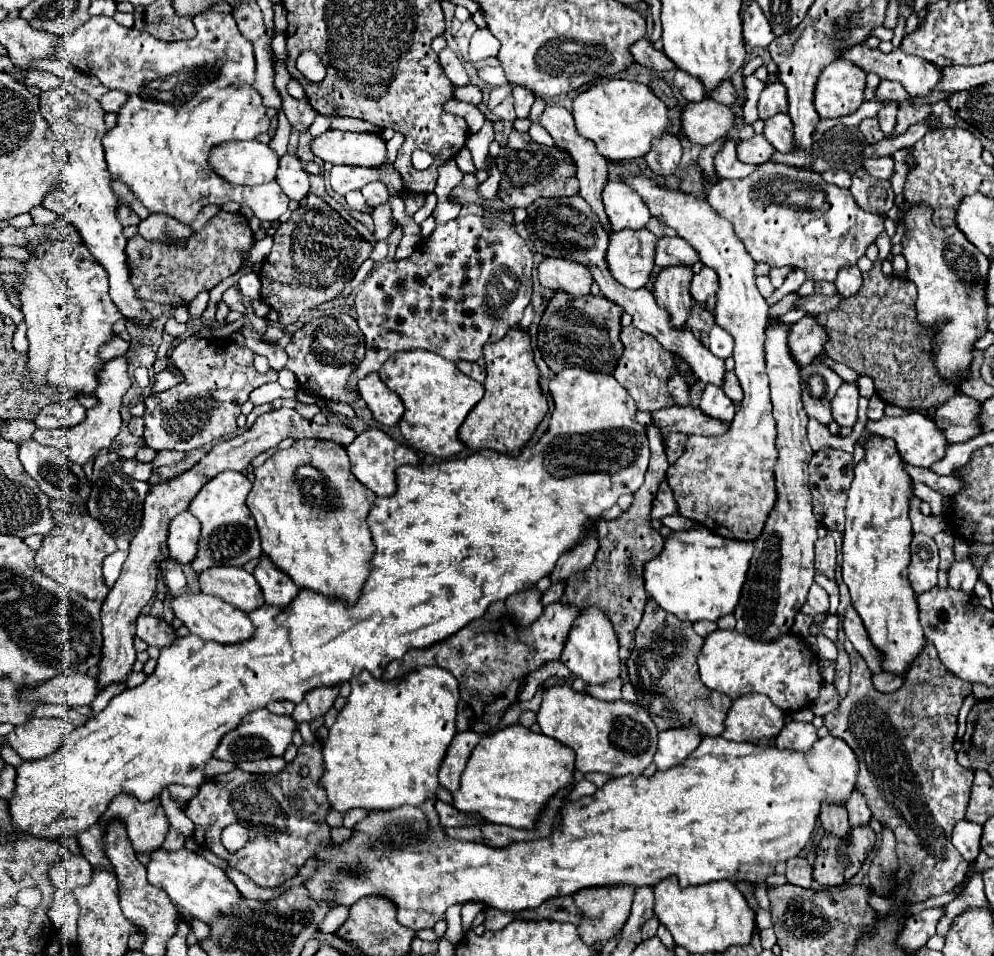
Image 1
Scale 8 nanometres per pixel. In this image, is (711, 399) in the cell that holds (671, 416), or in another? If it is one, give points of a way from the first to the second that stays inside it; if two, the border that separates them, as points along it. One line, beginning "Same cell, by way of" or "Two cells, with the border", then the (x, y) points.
Two cells, with the border (698, 407), (700, 411), (704, 412), (704, 415), (707, 415), (712, 419), (718, 419), (718, 421), (723, 421), (724, 423), (729, 424)

